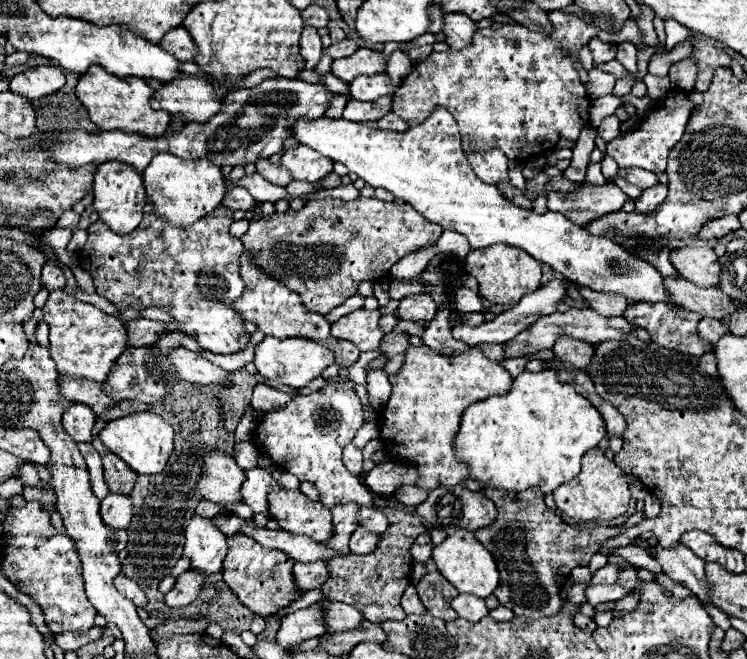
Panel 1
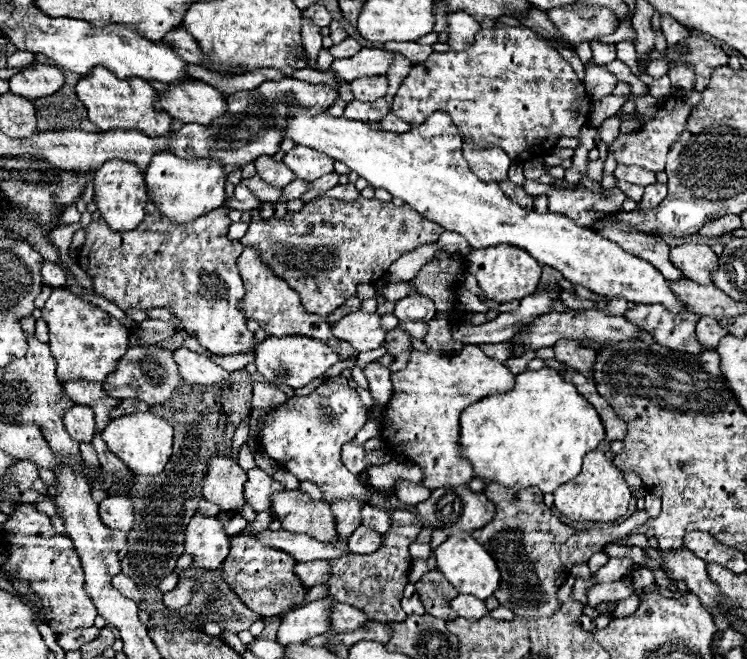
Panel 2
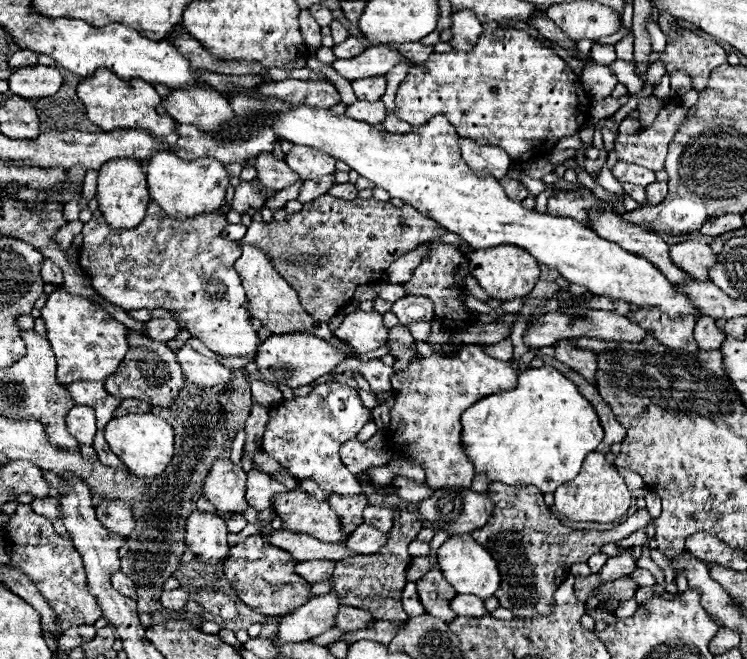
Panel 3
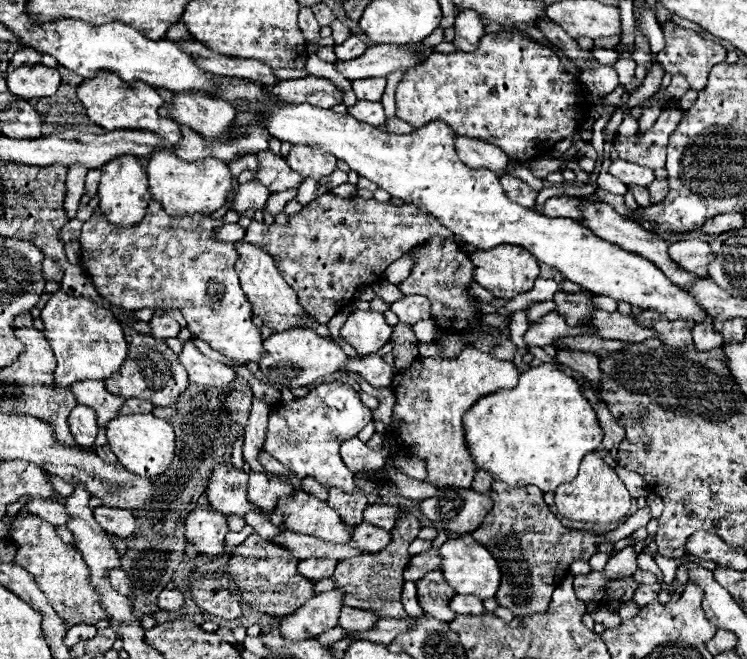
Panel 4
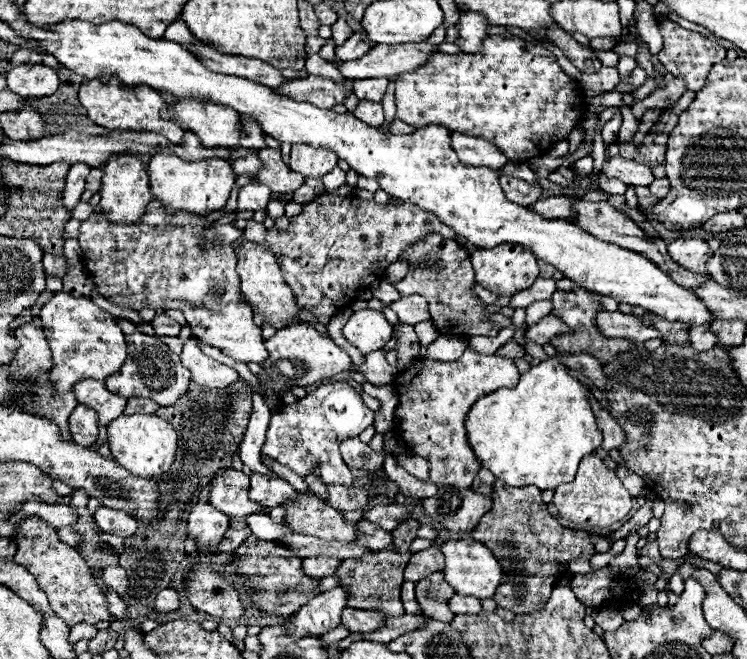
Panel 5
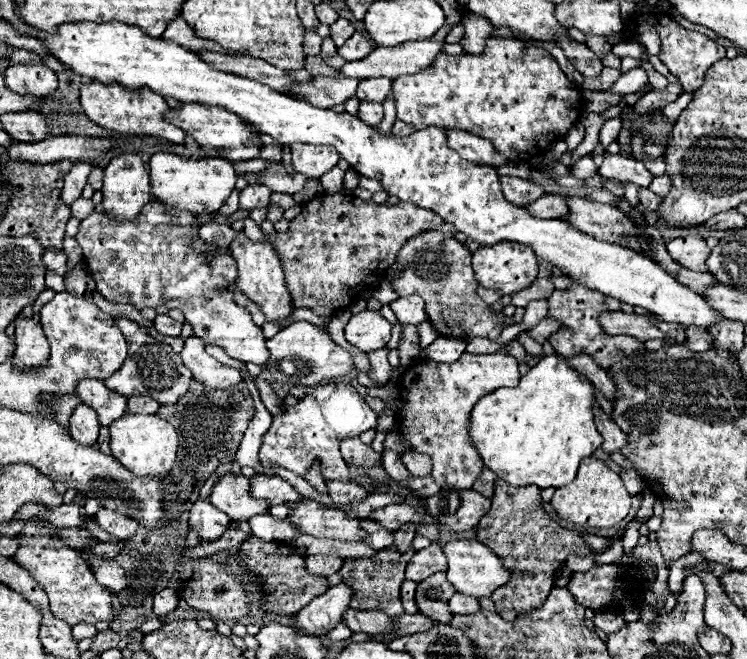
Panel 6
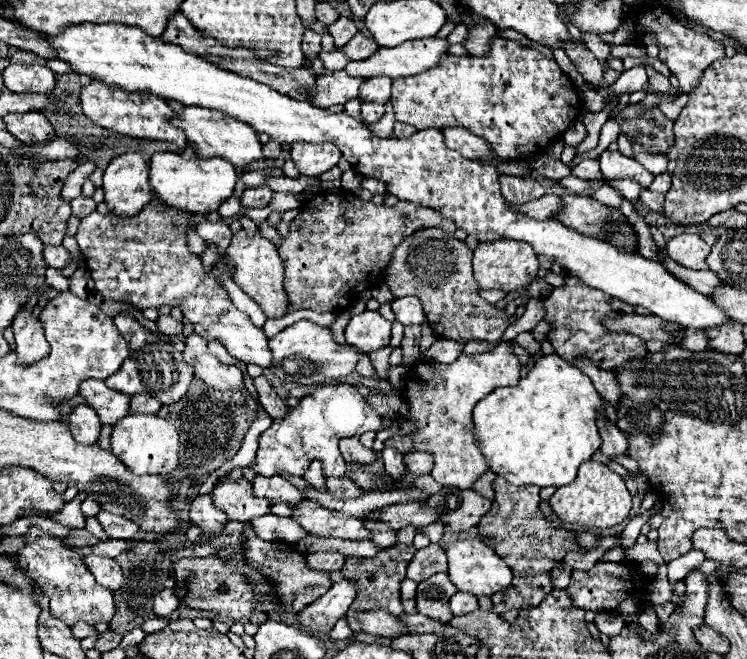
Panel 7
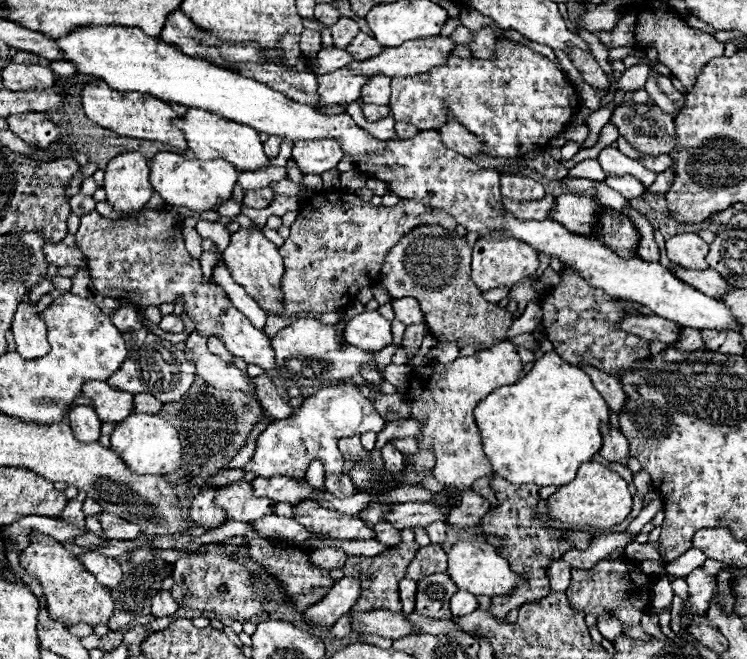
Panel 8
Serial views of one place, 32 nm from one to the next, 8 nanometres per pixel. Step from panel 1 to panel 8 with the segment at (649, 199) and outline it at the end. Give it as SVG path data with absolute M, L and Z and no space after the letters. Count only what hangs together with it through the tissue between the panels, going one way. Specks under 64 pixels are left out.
M666 170L666 172L660 172L654 180L654 184L648 186L650 192L656 192L656 194L664 194L670 186L672 186L672 180L674 180L674 174L672 170Z

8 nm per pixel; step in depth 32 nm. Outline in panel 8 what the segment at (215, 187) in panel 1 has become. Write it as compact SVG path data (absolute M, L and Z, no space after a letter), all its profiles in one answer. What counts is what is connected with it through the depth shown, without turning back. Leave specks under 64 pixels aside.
M158 152L150 164L150 184L170 206L182 206L190 210L218 210L224 204L238 182L238 172L226 160L184 160L174 152Z

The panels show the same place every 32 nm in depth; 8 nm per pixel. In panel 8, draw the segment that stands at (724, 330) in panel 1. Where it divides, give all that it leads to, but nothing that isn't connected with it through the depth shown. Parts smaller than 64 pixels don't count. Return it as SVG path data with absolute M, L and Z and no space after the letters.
M684 328L680 340L674 344L674 348L686 350L686 352L694 352L694 350L702 350L704 348L704 340L702 340L702 332L696 328Z

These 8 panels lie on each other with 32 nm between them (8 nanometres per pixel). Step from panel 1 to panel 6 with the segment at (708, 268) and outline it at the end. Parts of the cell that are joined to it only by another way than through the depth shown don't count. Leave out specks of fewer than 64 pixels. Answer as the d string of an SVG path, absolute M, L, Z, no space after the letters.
M698 236L674 238L666 244L666 248L672 260L676 260L680 266L692 268L696 272L706 270L706 256L710 254L710 248L706 246L704 238L698 238Z

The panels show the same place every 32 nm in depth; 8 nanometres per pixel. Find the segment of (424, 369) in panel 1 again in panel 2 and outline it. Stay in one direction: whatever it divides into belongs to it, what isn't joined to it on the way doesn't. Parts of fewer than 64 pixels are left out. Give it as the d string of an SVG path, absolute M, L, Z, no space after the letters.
M466 346L458 356L444 356L434 350L420 352L416 348L410 350L410 358L404 370L398 370L390 376L394 390L392 398L386 406L386 422L382 424L382 438L386 446L406 460L416 462L424 478L420 484L426 488L442 488L444 484L468 484L472 480L472 466L458 454L458 434L460 434L460 414L474 402L480 402L480 398L488 398L492 394L504 394L514 388L514 374L502 364L492 358L488 358L478 346Z

